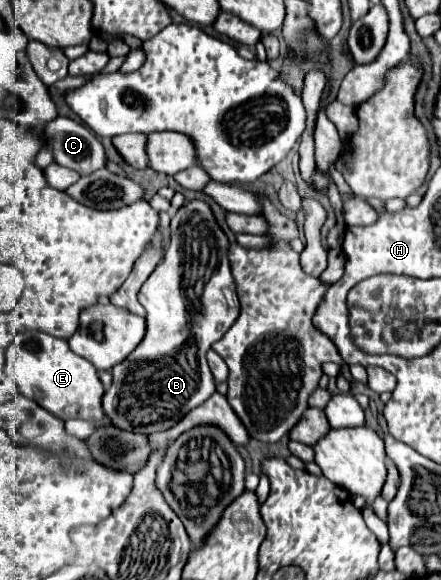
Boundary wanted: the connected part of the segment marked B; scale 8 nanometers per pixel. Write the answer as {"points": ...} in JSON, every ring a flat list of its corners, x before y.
{"points":[[193,199,177,209,171,217,171,239,165,249,163,261,143,283,139,291,139,303,147,311,147,333,143,343,119,365,113,367,113,385,103,395,103,409,107,417,125,431,157,433,175,425,193,407,201,405,215,391,215,383,207,365,207,351,219,341,225,331,235,323,239,315,239,299,235,293,235,281,231,277,231,265,227,257,229,239,219,227,211,207,203,199]]}

